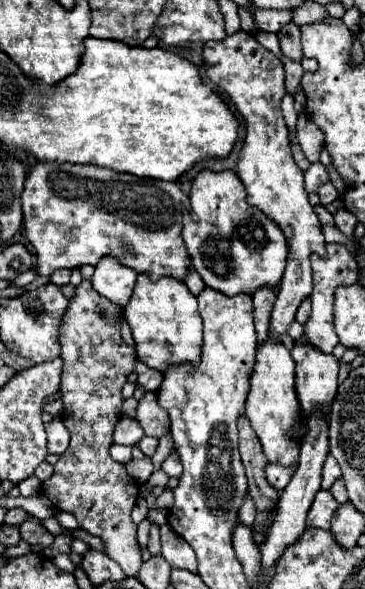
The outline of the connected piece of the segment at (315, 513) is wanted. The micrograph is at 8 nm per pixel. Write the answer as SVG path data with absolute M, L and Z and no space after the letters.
M319 490L319 494L315 496L313 504L311 504L311 510L307 514L307 526L309 528L323 528L323 530L329 530L329 522L331 522L331 516L333 512L337 510L337 502L333 498L333 494L329 490Z

